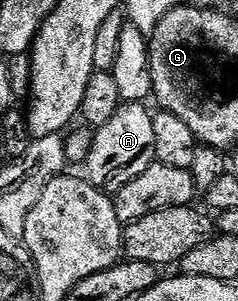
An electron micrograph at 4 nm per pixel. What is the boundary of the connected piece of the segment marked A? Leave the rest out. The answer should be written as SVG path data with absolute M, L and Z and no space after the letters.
M121 104L110 123L95 130L96 138L88 149L88 173L86 179L95 189L116 191L127 181L142 175L157 160L154 139L153 114L148 105Z

